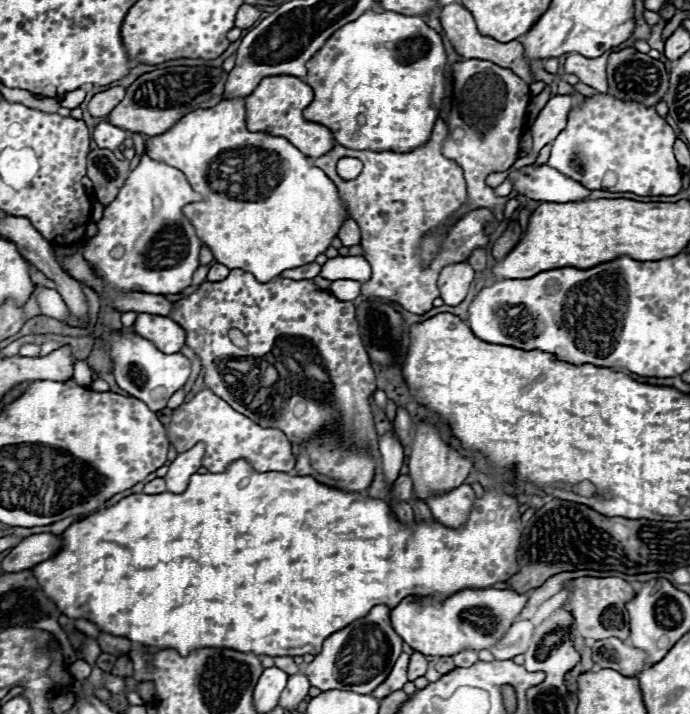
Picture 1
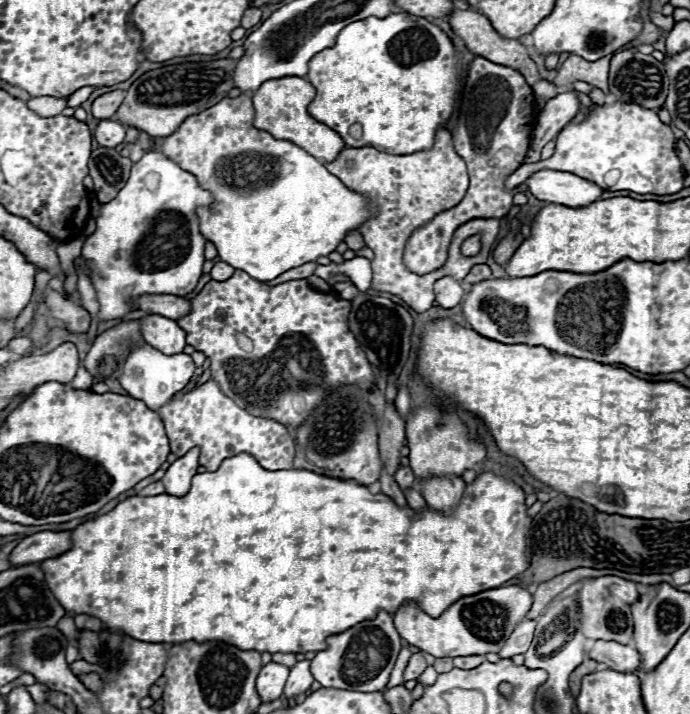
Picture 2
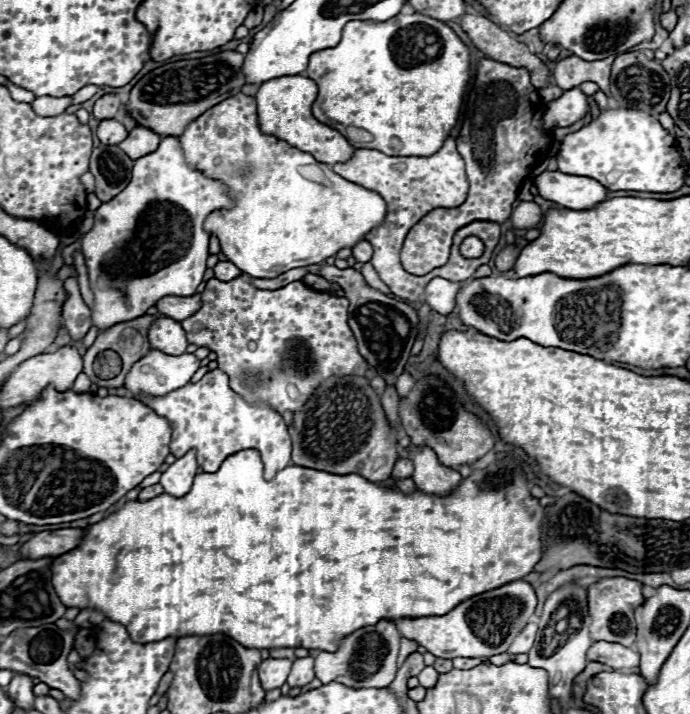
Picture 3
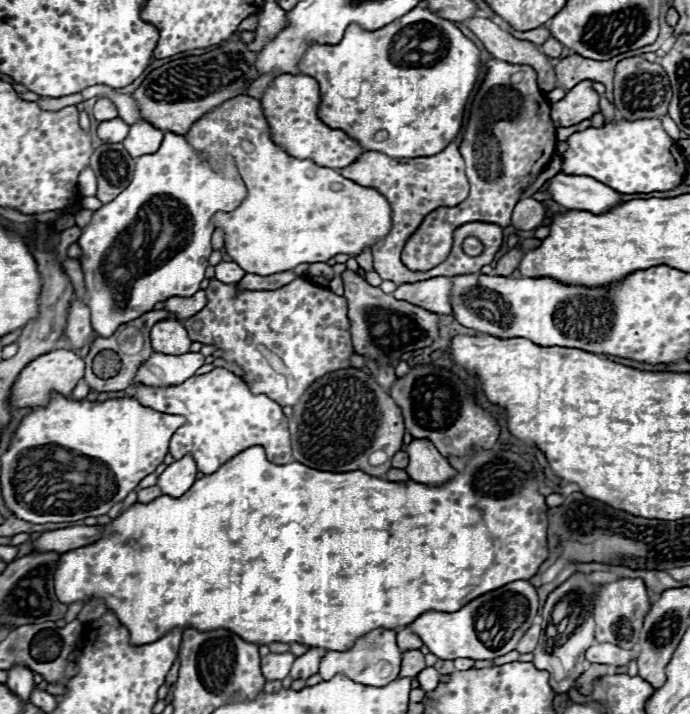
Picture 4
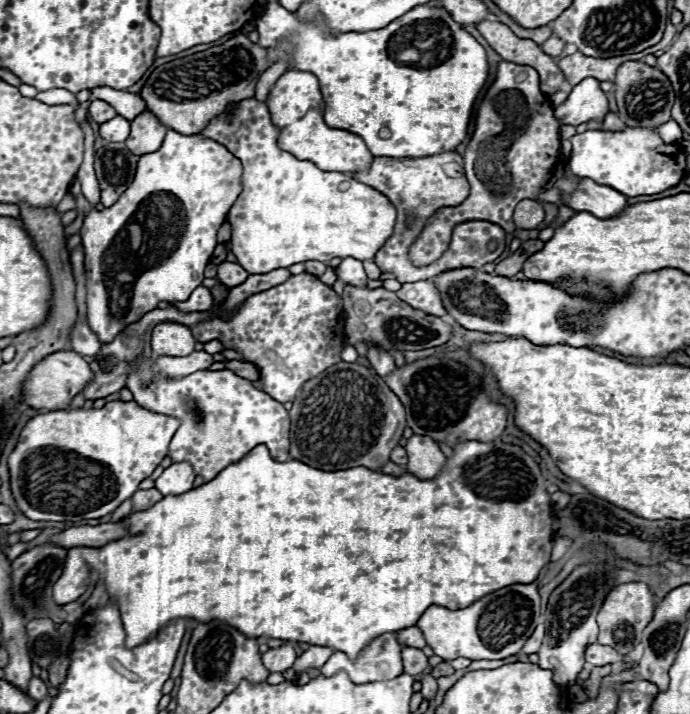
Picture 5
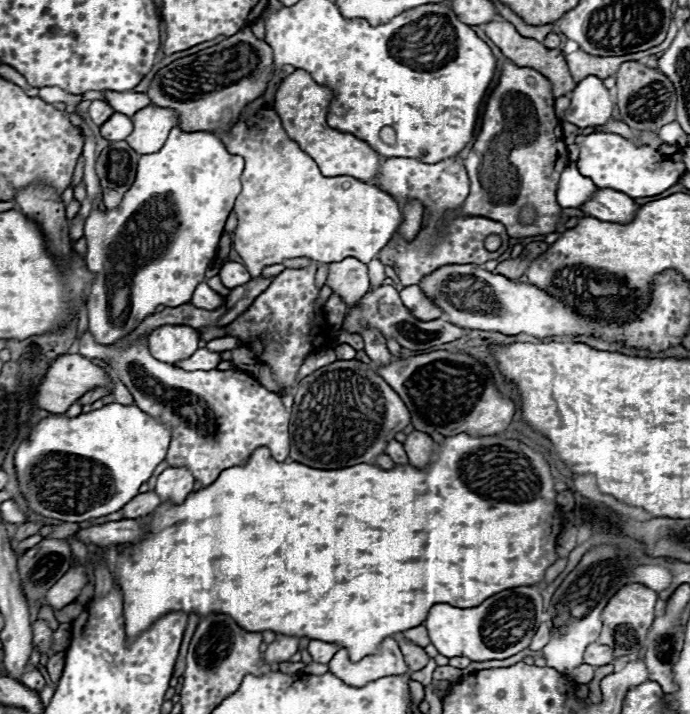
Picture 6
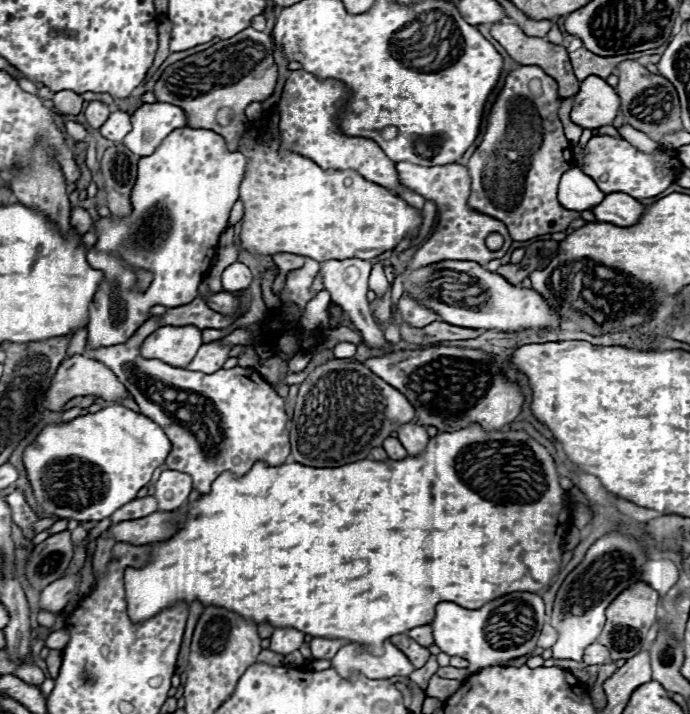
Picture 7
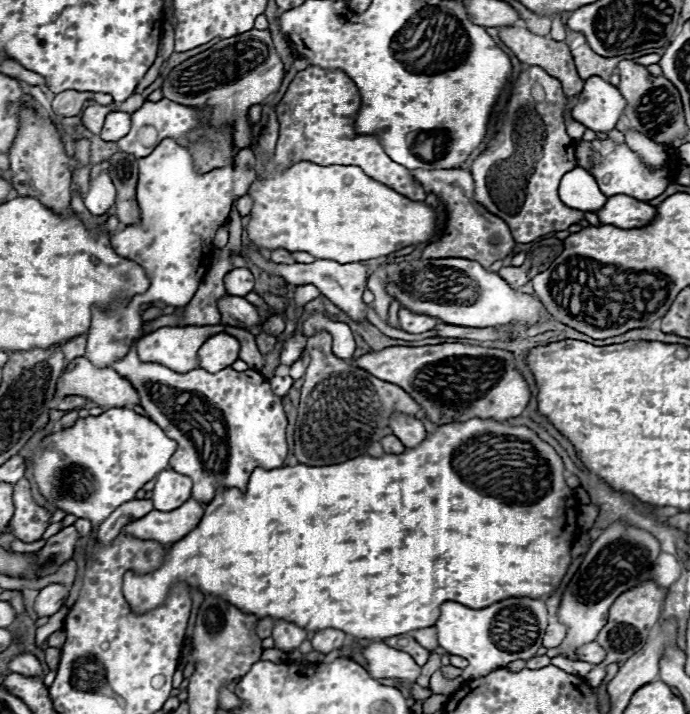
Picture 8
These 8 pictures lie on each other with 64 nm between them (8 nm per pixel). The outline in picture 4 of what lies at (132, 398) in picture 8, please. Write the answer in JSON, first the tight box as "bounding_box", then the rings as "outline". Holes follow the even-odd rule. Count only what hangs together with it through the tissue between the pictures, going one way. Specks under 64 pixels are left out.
{"bounding_box":[10,350,86,408],"outline":[[[54,350],[54,352],[42,354],[36,360],[32,360],[18,376],[12,388],[10,404],[16,408],[36,408],[36,406],[46,406],[52,394],[70,396],[76,384],[84,380],[84,372],[86,372],[84,360],[74,350]]]}

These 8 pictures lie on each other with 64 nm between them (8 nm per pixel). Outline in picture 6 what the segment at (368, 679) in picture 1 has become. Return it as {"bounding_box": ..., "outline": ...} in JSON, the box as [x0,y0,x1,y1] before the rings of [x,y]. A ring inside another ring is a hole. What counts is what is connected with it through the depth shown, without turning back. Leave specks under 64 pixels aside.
{"bounding_box":[328,638,408,686],"outline":[[[386,638],[382,642],[380,654],[366,656],[358,662],[350,662],[350,658],[344,658],[344,648],[340,648],[328,662],[328,668],[334,676],[342,678],[350,686],[362,686],[370,680],[378,680],[384,676],[400,676],[408,672],[404,656],[394,638]]]}

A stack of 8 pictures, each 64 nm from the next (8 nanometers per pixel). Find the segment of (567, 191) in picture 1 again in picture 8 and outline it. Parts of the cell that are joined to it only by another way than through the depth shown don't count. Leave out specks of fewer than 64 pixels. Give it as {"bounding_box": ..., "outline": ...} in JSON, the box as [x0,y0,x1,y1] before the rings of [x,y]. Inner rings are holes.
{"bounding_box":[596,196,656,230],"outline":[[[612,196],[596,214],[602,224],[612,224],[616,228],[630,230],[650,224],[650,220],[654,220],[656,216],[656,208],[630,196]]]}

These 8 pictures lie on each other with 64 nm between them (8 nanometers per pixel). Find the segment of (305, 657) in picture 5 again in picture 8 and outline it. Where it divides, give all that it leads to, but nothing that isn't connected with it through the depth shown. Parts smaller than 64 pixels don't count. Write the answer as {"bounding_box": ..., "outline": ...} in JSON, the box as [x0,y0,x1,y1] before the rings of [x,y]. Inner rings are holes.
{"bounding_box":[312,628,346,654],"outline":[[[326,628],[322,632],[316,632],[312,638],[312,646],[324,654],[332,652],[334,648],[342,648],[346,642],[346,634],[338,632],[334,628]]]}

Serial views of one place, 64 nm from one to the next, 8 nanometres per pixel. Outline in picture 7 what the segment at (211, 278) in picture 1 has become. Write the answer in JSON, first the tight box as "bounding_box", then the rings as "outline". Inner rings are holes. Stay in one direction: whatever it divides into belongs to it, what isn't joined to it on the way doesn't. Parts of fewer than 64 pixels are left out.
{"bounding_box":[222,262,252,294],"outline":[[[234,262],[232,266],[228,266],[222,274],[222,286],[226,292],[238,294],[238,292],[250,288],[250,284],[252,284],[252,272],[240,262]]]}

